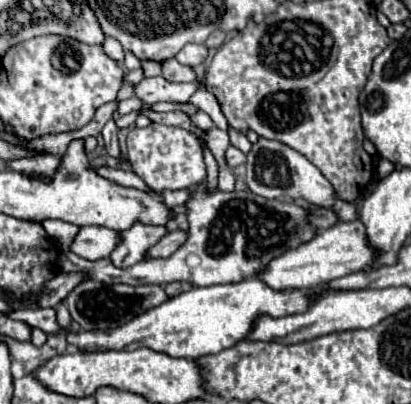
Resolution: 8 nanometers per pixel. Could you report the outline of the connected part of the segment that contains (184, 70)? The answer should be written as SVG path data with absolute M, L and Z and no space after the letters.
M170 58L170 62L162 62L162 76L168 82L196 82L194 70L186 64L180 64L176 58Z

